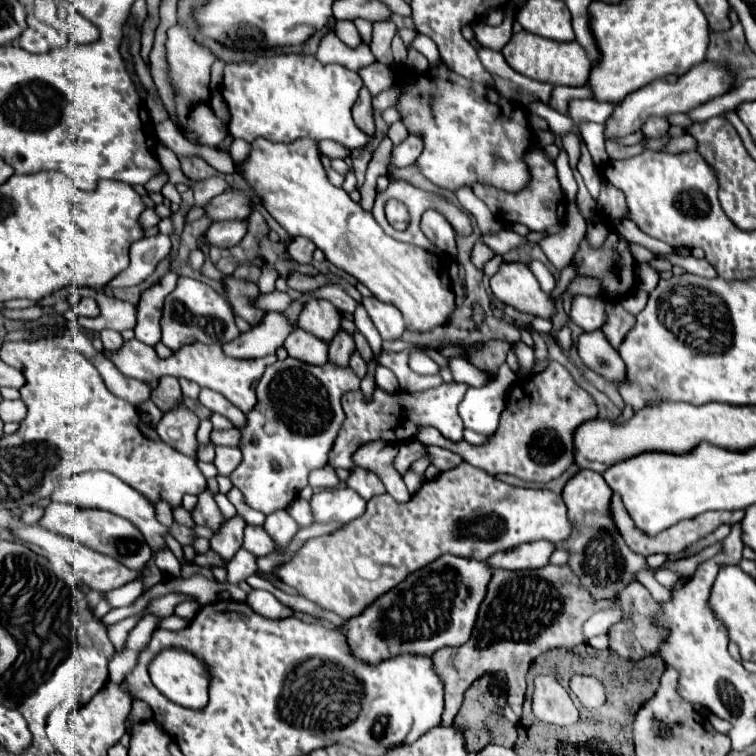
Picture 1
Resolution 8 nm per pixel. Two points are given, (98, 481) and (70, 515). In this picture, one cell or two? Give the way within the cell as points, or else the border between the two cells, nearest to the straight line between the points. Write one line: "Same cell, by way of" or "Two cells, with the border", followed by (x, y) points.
Two cells, with the border (51, 502), (72, 504), (77, 506), (77, 508), (106, 510), (111, 512), (111, 514), (126, 518), (141, 530), (149, 546)

